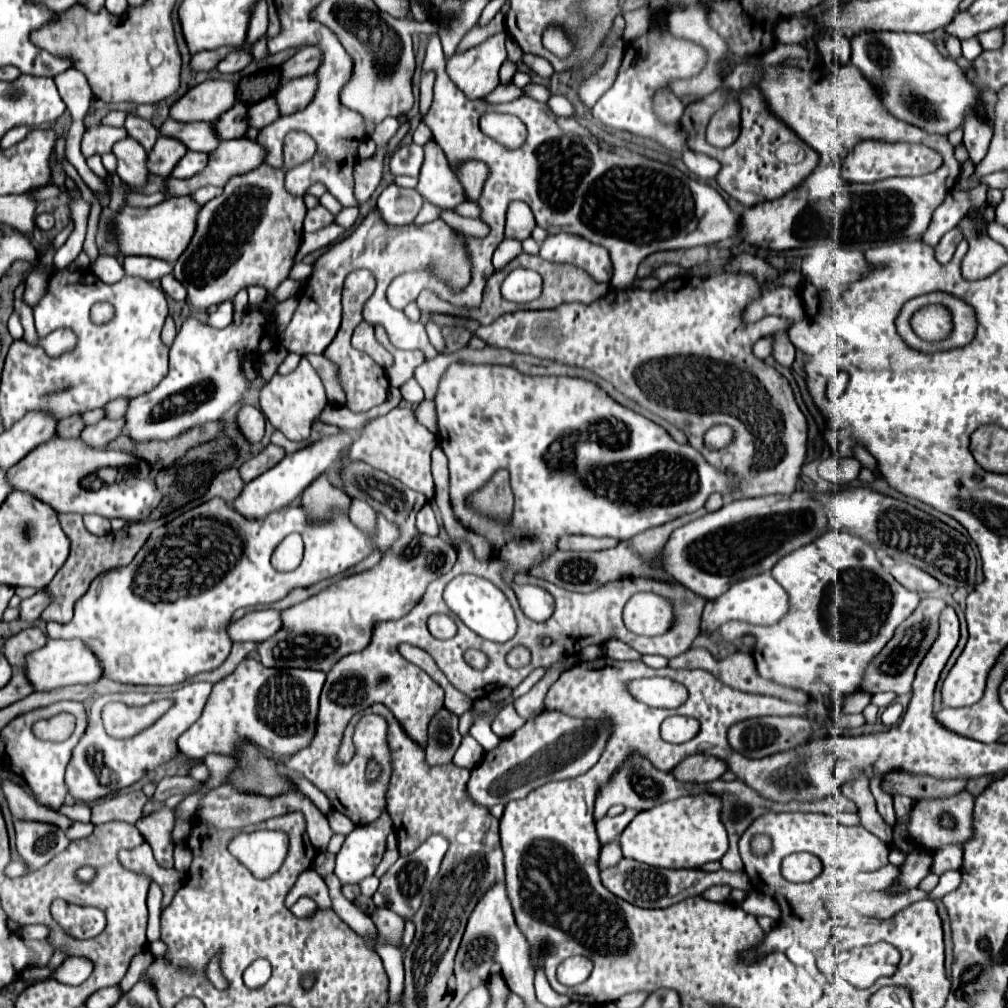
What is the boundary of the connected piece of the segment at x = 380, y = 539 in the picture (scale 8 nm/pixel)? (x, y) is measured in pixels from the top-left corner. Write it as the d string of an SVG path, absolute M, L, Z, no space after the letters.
M378 514L378 530L374 536L374 544L380 548L380 552L386 552L396 538L398 538L398 526L390 524L384 516Z

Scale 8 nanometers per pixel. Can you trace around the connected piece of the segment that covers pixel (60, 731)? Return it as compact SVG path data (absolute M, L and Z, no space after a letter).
M58 714L50 720L40 720L34 722L32 732L40 740L50 740L50 742L62 742L74 732L74 720L70 714Z

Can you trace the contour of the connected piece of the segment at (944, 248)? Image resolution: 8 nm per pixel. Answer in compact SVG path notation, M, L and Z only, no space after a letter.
M954 226L952 230L948 230L948 232L940 238L940 242L938 242L938 246L936 246L936 258L938 258L940 264L950 262L954 250L956 250L956 246L958 246L958 242L960 242L962 238L964 238L964 236L962 236L962 232L960 232L958 226Z

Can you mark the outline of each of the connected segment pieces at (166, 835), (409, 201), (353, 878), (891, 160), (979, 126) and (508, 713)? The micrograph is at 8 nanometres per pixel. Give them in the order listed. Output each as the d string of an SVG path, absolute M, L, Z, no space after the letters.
M160 808L152 814L142 816L136 822L136 828L140 830L144 840L154 850L154 858L162 868L172 868L172 864L174 864L174 860L172 860L174 840L170 836L172 824L174 824L174 814L170 808Z
M390 184L382 194L378 196L378 208L382 212L382 218L390 226L406 226L412 224L422 208L422 198L416 190L400 188L396 184Z
M382 810L382 814L374 822L364 824L364 826L356 826L356 830L346 836L346 842L336 856L336 868L334 868L334 874L340 878L342 884L358 884L364 878L374 874L376 866L380 864L380 860L386 852L386 836L390 832L392 832L392 818L386 810Z
M862 140L856 144L850 154L840 164L840 176L846 182L878 182L892 176L924 176L940 168L942 156L924 144L906 144L906 142L880 142L880 140Z
M966 118L964 124L964 146L968 150L970 162L980 164L986 156L988 144L992 140L992 128L988 122L982 122L978 118Z
M506 704L506 706L496 714L496 718L494 718L494 722L492 722L492 730L494 730L496 736L508 738L508 736L514 734L514 730L522 728L524 724L526 724L526 720L522 720L522 718L516 714L514 706L512 706L512 704Z

